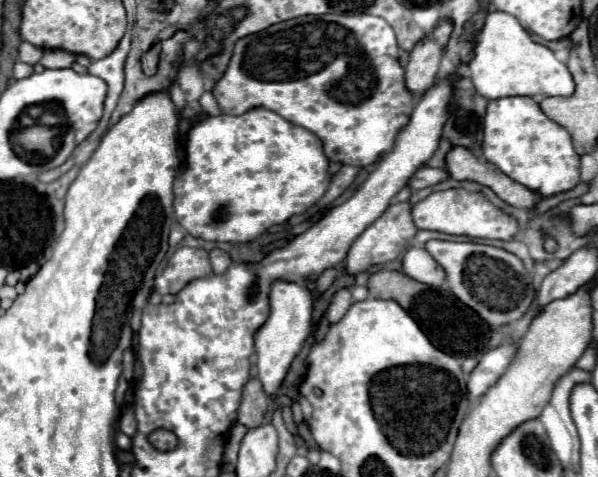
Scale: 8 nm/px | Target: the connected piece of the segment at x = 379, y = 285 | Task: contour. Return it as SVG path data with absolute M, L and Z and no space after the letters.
M378 270L368 278L366 284L368 292L372 298L382 298L382 300L396 300L400 306L410 308L412 298L418 292L424 292L428 286L404 276L402 272L388 272L388 270Z

